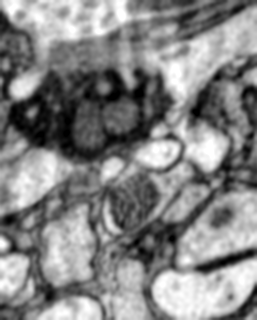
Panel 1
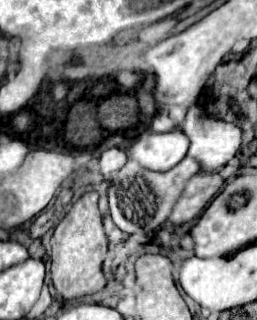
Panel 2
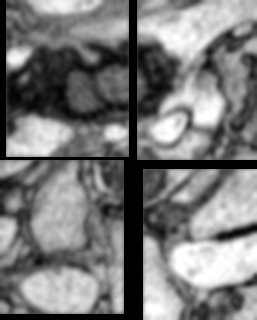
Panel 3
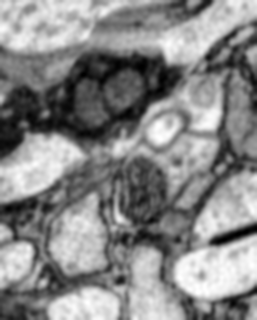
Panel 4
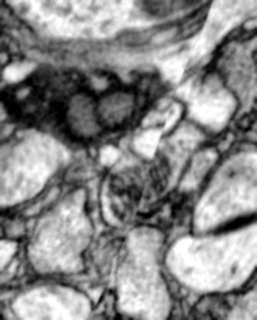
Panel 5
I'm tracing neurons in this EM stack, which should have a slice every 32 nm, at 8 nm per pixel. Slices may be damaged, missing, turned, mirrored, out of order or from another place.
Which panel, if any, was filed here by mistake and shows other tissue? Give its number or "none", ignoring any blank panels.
none

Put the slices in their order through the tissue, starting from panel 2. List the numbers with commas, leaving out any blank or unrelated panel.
2, 1, 5, 3, 4

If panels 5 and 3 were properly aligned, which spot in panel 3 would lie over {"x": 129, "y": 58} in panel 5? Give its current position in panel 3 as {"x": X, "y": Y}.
{"x": 118, "y": 26}

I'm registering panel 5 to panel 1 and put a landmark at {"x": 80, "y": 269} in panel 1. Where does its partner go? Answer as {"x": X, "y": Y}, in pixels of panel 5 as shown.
{"x": 68, "y": 259}

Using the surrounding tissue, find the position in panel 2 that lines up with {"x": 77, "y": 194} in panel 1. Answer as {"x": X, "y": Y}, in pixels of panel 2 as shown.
{"x": 84, "y": 184}

